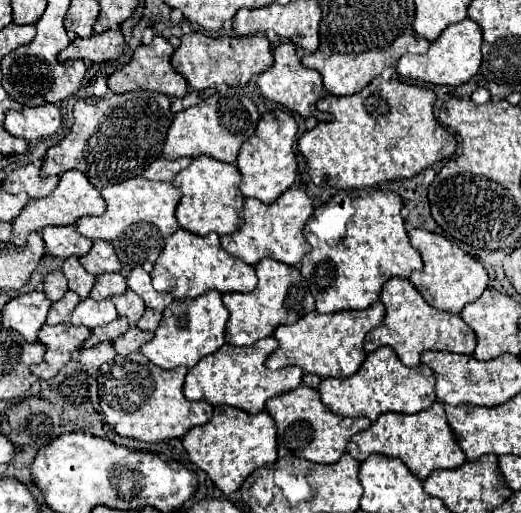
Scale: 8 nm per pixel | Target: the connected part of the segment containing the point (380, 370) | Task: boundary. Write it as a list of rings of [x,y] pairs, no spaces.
[[[380,346],[374,352],[370,352],[360,366],[360,370],[348,378],[324,378],[318,392],[322,396],[322,402],[334,410],[334,414],[340,416],[366,416],[372,422],[384,414],[384,412],[402,412],[402,414],[416,414],[420,410],[426,410],[434,400],[434,372],[420,364],[414,368],[404,366],[398,360],[398,354],[388,348]]]

